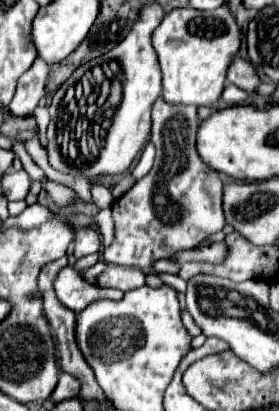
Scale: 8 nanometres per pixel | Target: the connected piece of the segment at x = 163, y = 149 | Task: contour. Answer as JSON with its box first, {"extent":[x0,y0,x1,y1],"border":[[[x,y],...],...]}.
{"extent":[103,99,225,271],"border":[[[159,99],[153,107],[151,143],[157,149],[151,171],[139,179],[121,199],[113,203],[115,241],[103,251],[107,265],[137,267],[149,271],[153,261],[173,257],[181,249],[191,249],[207,235],[225,225],[221,209],[223,181],[215,169],[209,169],[197,153],[199,117],[193,105],[169,105]]]}

